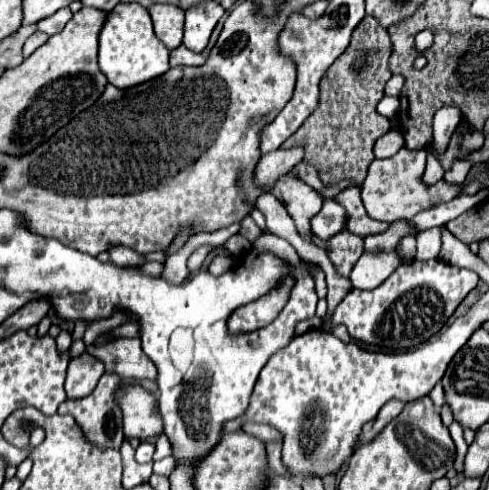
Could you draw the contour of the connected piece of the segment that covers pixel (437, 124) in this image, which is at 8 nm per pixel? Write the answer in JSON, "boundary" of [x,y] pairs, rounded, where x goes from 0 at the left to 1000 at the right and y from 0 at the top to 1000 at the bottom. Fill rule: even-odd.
{"boundary":[[[908,216],[888,233],[888,290],[883,302],[892,310],[908,306],[924,269],[945,245],[945,224],[937,216]]]}

